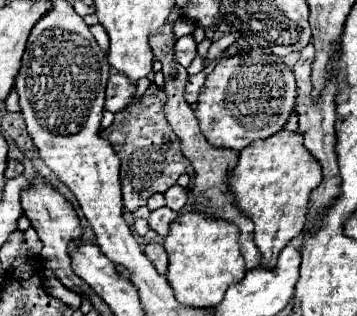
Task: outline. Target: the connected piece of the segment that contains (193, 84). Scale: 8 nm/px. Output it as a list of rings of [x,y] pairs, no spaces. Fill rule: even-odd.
[[[216,59],[216,61],[212,61],[204,71],[200,71],[200,73],[196,73],[196,75],[190,75],[188,77],[188,83],[186,83],[186,91],[184,91],[184,97],[186,97],[186,101],[190,103],[190,105],[194,105],[196,103],[196,99],[198,99],[198,93],[200,93],[200,89],[202,89],[202,85],[204,85],[204,79],[206,79],[206,75],[208,75],[208,71],[212,71],[212,67],[218,63],[220,59]]]

